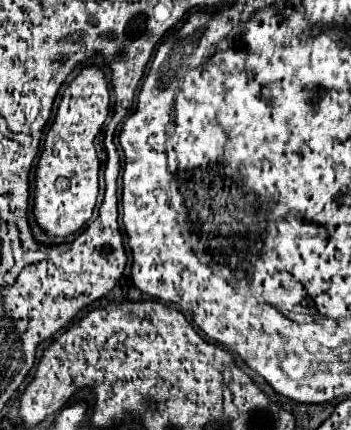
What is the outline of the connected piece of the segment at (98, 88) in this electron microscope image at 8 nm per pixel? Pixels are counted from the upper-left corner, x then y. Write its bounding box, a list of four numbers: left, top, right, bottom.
[34,66,108,240]

